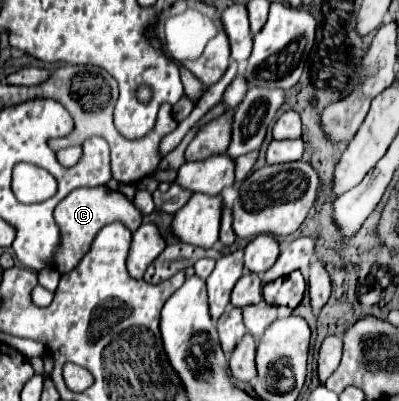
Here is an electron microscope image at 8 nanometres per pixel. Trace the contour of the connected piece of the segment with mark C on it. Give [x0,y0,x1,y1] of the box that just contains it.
[55,186,143,274]

